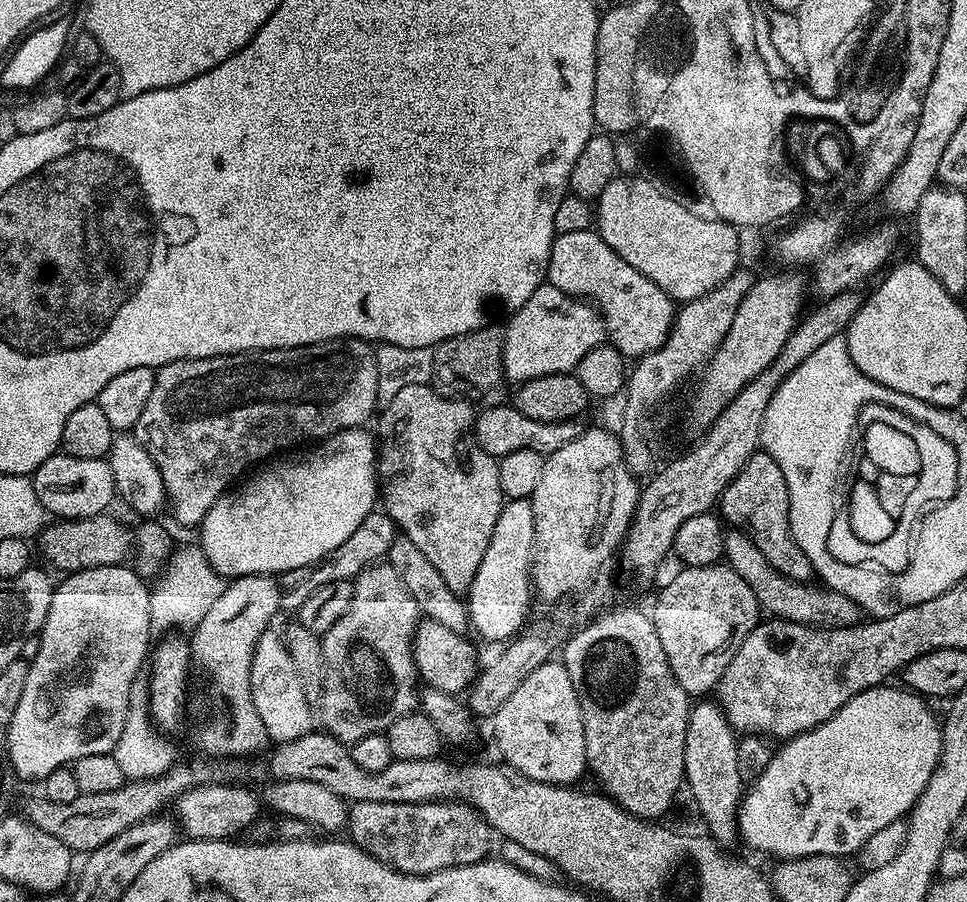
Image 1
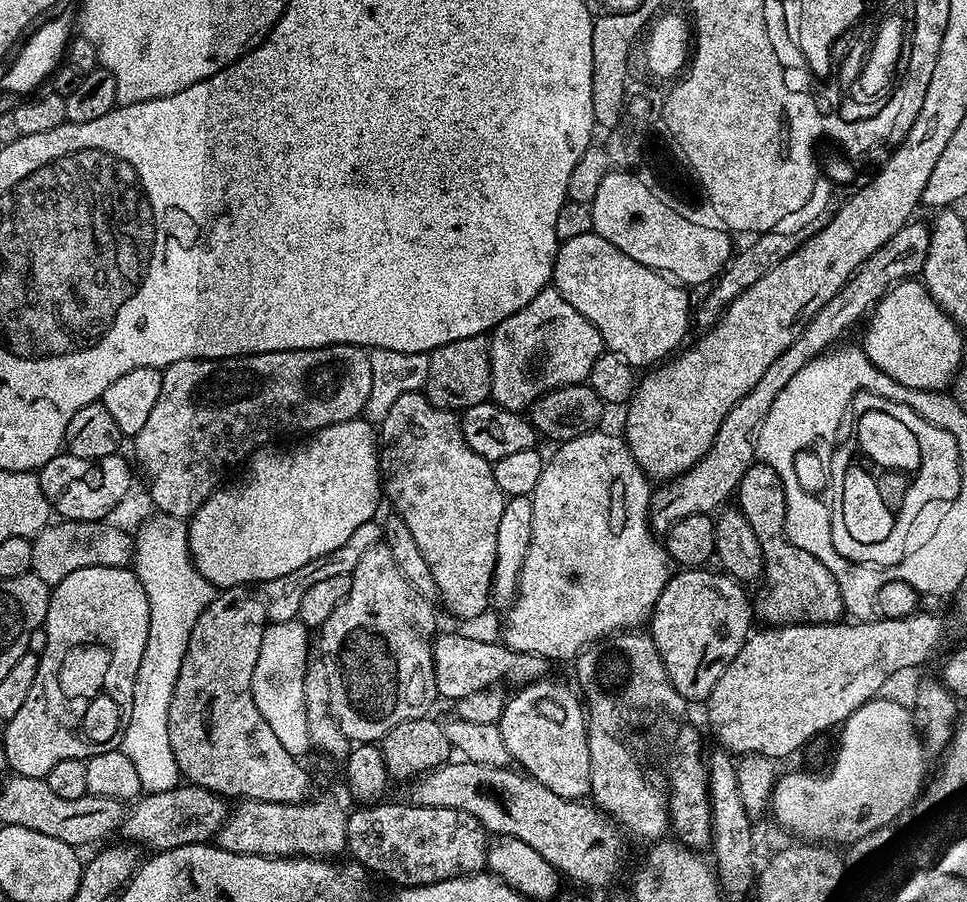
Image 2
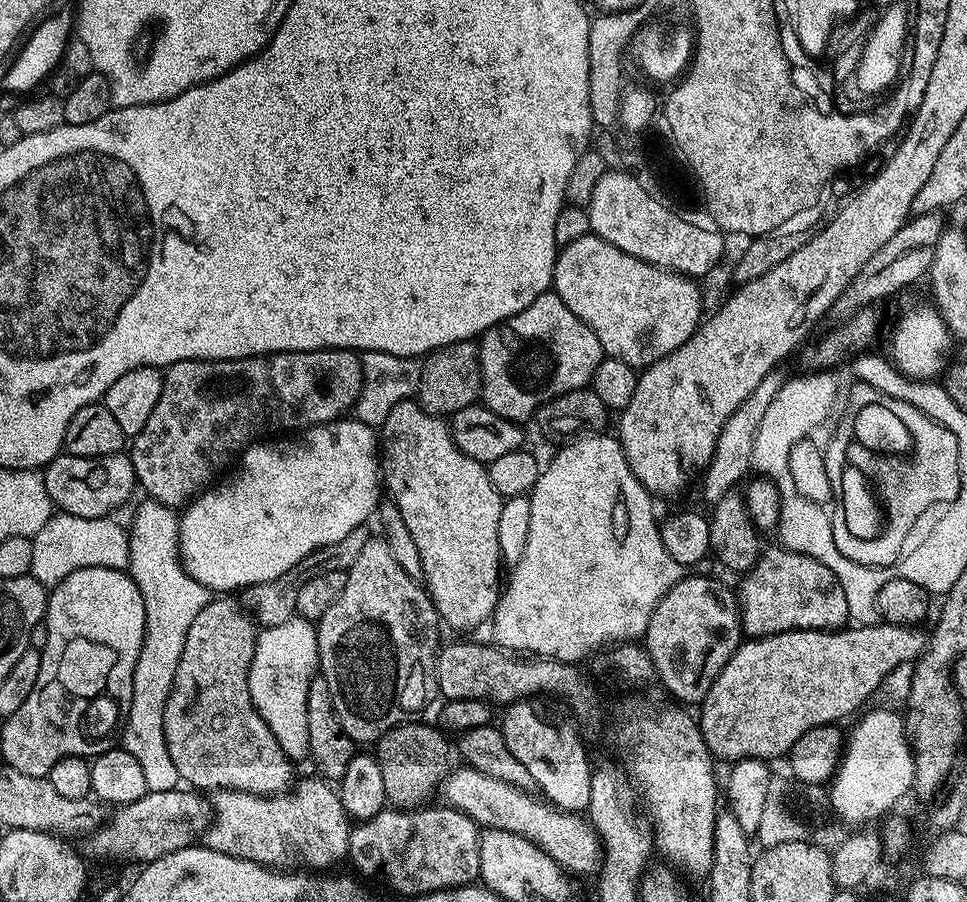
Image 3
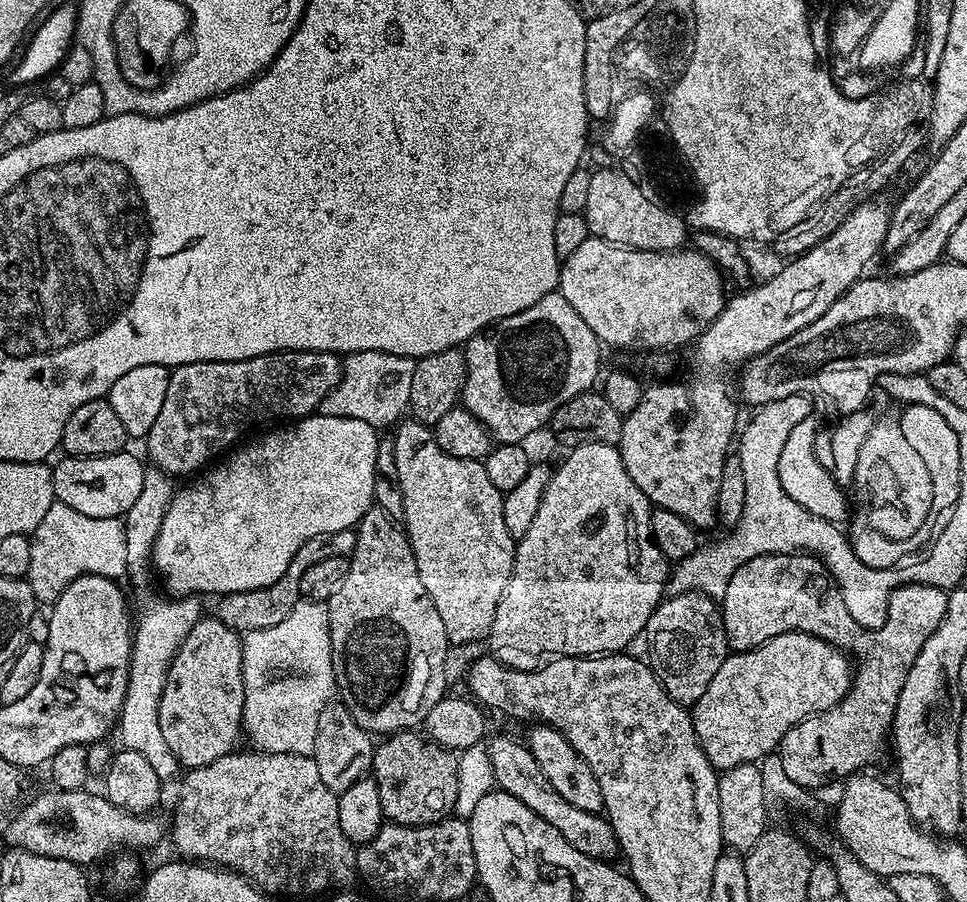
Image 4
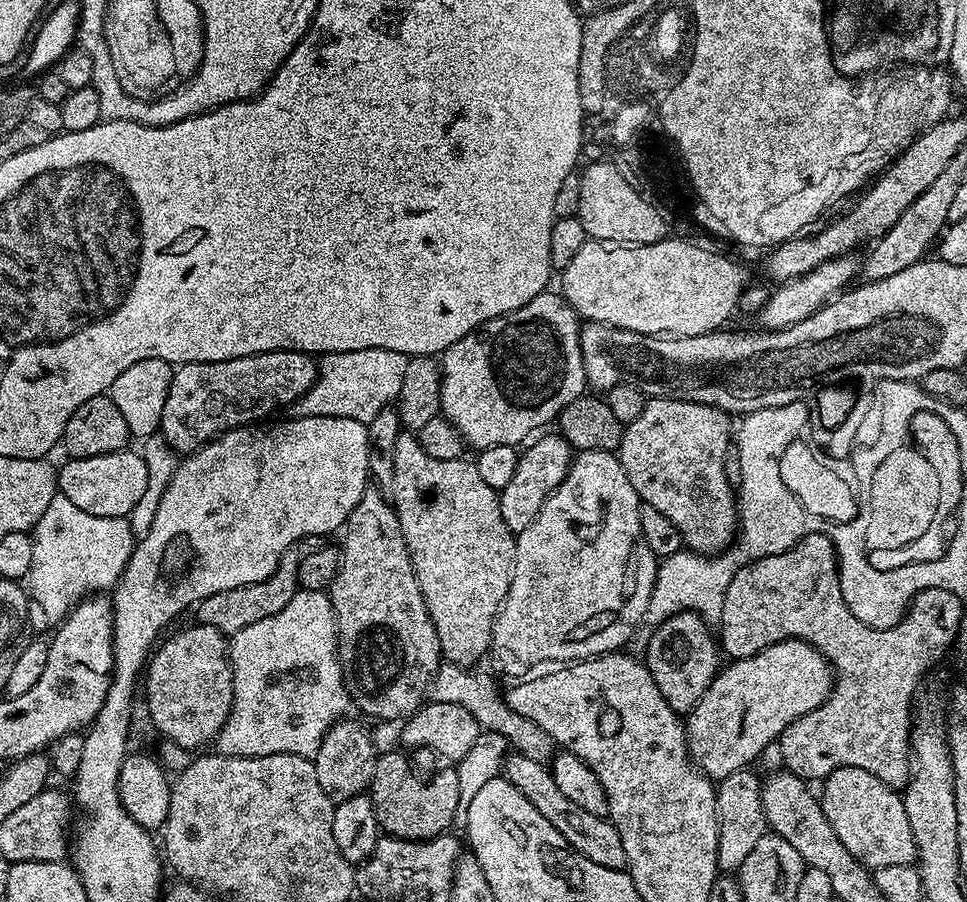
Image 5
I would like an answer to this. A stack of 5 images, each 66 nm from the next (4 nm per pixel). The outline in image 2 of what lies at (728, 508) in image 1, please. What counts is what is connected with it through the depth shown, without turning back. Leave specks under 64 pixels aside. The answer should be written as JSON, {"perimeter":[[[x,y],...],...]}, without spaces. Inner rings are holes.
{"perimeter":[[[759,462],[752,463],[746,470],[746,474],[740,480],[738,489],[738,507],[743,512],[744,517],[750,522],[750,526],[754,526],[754,534],[758,534],[758,542],[762,546],[762,554],[764,555],[764,574],[763,583],[768,583],[768,589],[754,596],[754,612],[757,617],[764,619],[763,623],[768,626],[779,626],[781,624],[834,624],[837,623],[845,615],[844,603],[842,602],[842,590],[838,590],[838,582],[834,578],[834,574],[830,574],[830,570],[826,570],[826,566],[822,566],[818,562],[818,558],[814,558],[814,554],[806,554],[806,550],[802,550],[798,546],[794,546],[794,542],[790,542],[788,537],[784,535],[784,505],[776,502],[772,508],[772,516],[768,512],[760,509],[760,484],[764,488],[780,488],[780,479],[776,471],[768,464]]]}

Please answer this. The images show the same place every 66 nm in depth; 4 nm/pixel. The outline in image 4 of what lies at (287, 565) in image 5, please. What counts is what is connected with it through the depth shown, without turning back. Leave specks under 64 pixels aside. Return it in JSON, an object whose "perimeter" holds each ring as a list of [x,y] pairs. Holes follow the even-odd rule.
{"perimeter":[[[347,528],[335,536],[319,536],[306,542],[302,546],[302,550],[298,550],[298,554],[294,554],[290,566],[286,566],[286,574],[282,574],[282,578],[278,578],[278,582],[274,582],[270,586],[262,586],[258,590],[223,593],[217,599],[220,601],[217,602],[216,609],[214,609],[216,619],[226,622],[226,626],[230,626],[241,634],[254,630],[266,630],[266,626],[274,626],[277,622],[282,622],[282,618],[286,618],[286,614],[290,614],[290,610],[294,610],[294,606],[301,599],[302,574],[306,574],[306,570],[310,566],[314,566],[314,562],[322,562],[322,558],[350,557],[355,548],[355,538],[355,531]]]}

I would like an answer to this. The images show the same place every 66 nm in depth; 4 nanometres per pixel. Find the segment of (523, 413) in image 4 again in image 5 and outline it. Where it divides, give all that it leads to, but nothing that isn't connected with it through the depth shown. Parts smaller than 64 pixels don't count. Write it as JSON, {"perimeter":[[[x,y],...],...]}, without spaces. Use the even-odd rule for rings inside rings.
{"perimeter":[[[545,290],[530,298],[526,306],[487,320],[473,332],[458,338],[458,342],[442,353],[438,360],[440,411],[455,426],[469,449],[479,450],[499,444],[523,445],[535,428],[551,420],[553,423],[567,404],[585,395],[580,325],[576,311],[563,295],[556,290]]]}

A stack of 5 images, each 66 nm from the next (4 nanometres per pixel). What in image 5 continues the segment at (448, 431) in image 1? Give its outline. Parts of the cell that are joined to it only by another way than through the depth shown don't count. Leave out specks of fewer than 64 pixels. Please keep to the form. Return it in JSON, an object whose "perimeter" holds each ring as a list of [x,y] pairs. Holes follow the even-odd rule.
{"perimeter":[[[404,430],[401,431],[398,442],[394,442],[394,490],[390,500],[395,507],[398,522],[401,523],[402,534],[405,536],[405,544],[408,547],[409,556],[413,562],[413,569],[416,571],[418,586],[421,587],[426,610],[429,611],[434,629],[437,630],[443,659],[449,664],[475,665],[472,663],[475,660],[482,659],[487,652],[489,654],[492,648],[492,629],[495,626],[501,605],[508,593],[508,587],[512,581],[512,563],[516,557],[516,536],[506,526],[506,518],[502,518],[499,491],[486,486],[486,481],[482,478],[482,474],[478,474],[475,463],[471,459],[439,460],[438,458],[430,458],[430,454],[426,454],[426,450],[422,450],[419,439],[413,433]]]}

